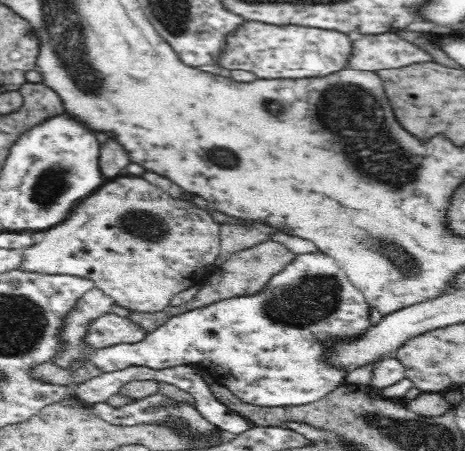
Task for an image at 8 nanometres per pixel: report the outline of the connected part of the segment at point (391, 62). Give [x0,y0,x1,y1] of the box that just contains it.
[347,32,434,72]

